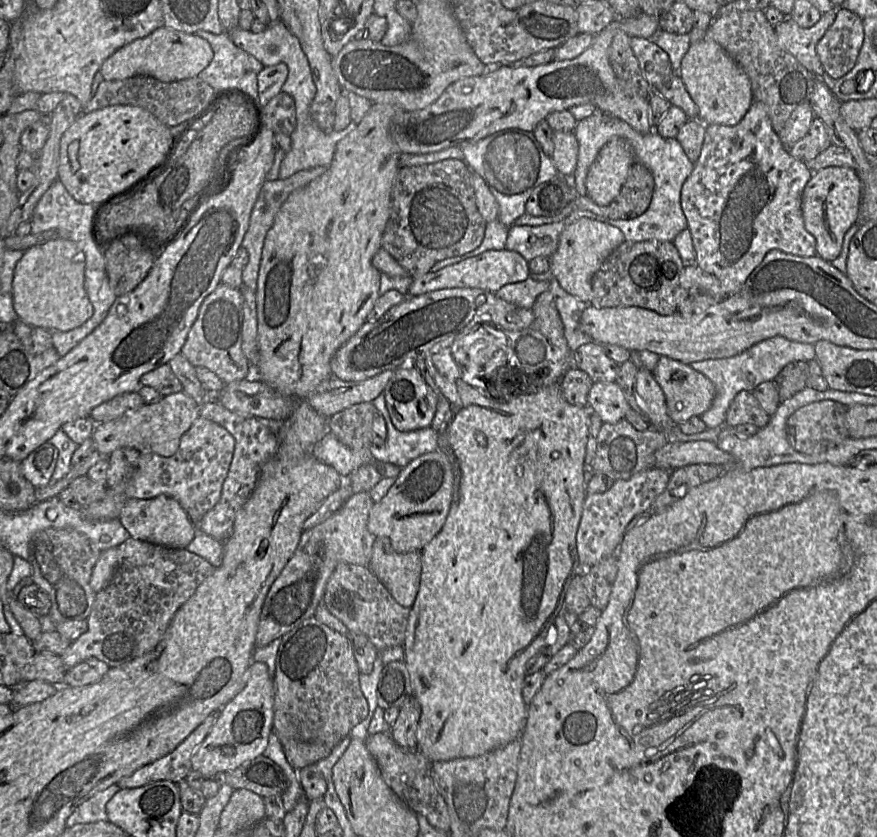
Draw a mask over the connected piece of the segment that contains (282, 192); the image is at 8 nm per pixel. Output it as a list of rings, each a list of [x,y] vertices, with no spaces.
[[[320,166],[312,169],[301,170],[287,179],[277,179],[274,181],[265,181],[263,183],[263,186],[261,187],[261,190],[251,212],[249,227],[241,244],[241,246],[248,252],[248,262],[242,269],[243,284],[239,289],[241,294],[244,289],[251,289],[252,291],[255,291],[257,288],[257,279],[265,237],[269,229],[272,227],[275,216],[278,213],[283,202],[293,191],[308,185],[311,181],[321,176],[325,171],[326,168]]]

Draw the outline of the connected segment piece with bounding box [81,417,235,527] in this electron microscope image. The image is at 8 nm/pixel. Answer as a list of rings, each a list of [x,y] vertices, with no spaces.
[[[199,417],[181,436],[177,451],[168,457],[140,453],[133,475],[113,487],[107,487],[103,499],[81,507],[88,520],[118,519],[130,499],[150,499],[166,495],[176,500],[195,524],[220,500],[223,483],[233,458],[235,439],[219,424]]]

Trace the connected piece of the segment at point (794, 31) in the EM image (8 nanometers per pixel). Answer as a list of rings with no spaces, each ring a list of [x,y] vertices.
[[[834,8],[823,13],[820,20],[810,28],[801,28],[790,18],[774,27],[780,47],[794,56],[816,77],[826,74],[817,54],[817,44],[834,23],[836,13],[837,10]]]

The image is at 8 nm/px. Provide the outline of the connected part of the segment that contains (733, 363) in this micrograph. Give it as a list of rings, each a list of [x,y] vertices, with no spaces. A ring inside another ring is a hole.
[[[776,336],[746,349],[740,354],[728,358],[708,359],[691,363],[689,366],[705,375],[716,388],[716,396],[710,408],[700,418],[707,428],[725,426],[726,414],[734,397],[740,391],[753,391],[759,384],[774,381],[781,370],[792,362],[815,360],[814,344],[795,342]]]

